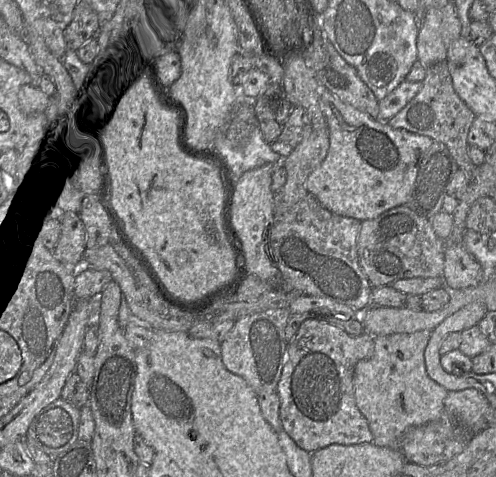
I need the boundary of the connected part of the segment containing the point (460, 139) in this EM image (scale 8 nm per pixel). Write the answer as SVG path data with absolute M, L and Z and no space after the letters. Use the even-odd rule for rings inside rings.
M446 61L426 67L427 74L422 81L420 91L387 123L395 129L404 129L414 134L428 136L444 144L459 168L471 177L476 165L467 151L467 136L476 115L455 92Z

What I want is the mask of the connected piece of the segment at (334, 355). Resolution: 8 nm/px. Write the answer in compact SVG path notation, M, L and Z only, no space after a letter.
M321 316L306 319L301 323L297 333L295 334L293 339L287 344L286 360L281 372L281 377L276 387L276 392L278 393L280 398L279 414L283 429L300 448L312 454L313 452L324 447L327 447L330 444L353 445L360 443L372 443L373 435L369 428L369 423L356 405L354 396L353 375L356 364L363 359L370 358L373 355L373 353L374 353L374 337L367 332L364 332L360 336L351 336L338 326L324 320Z

